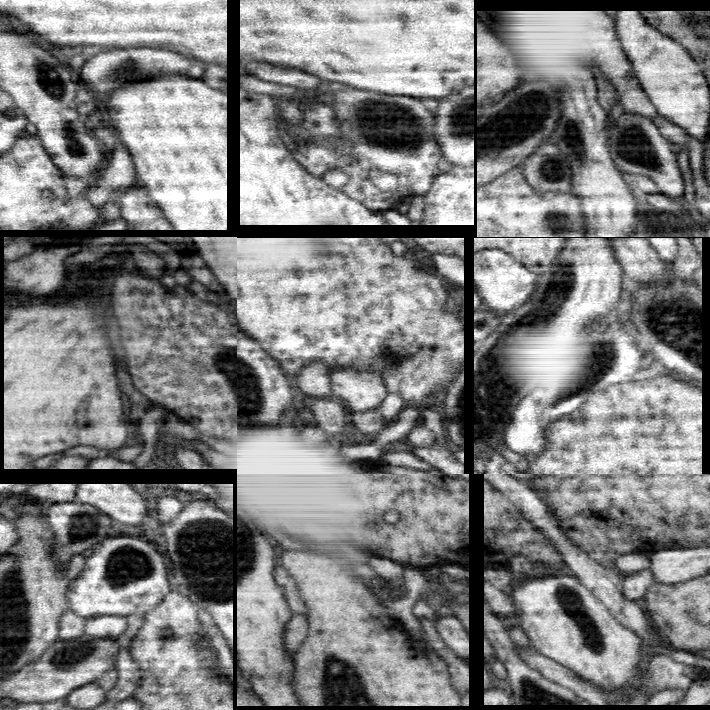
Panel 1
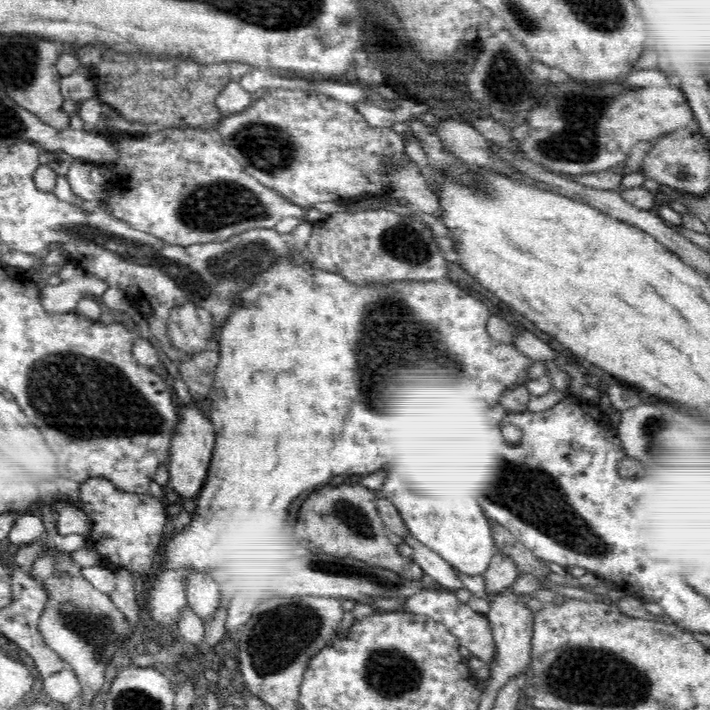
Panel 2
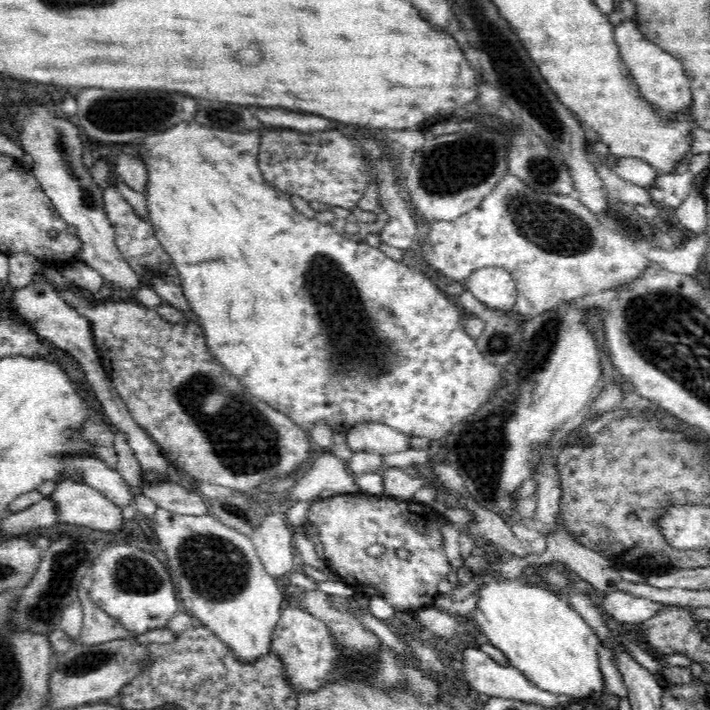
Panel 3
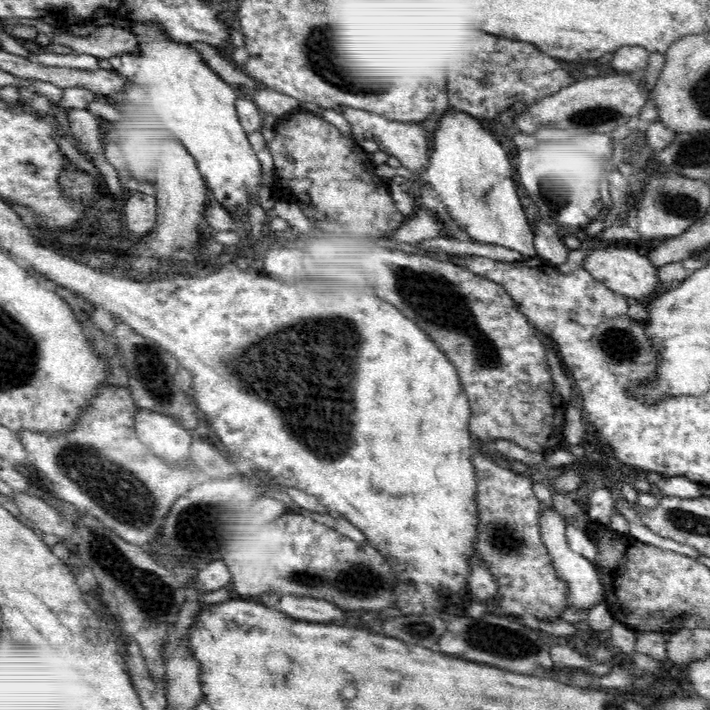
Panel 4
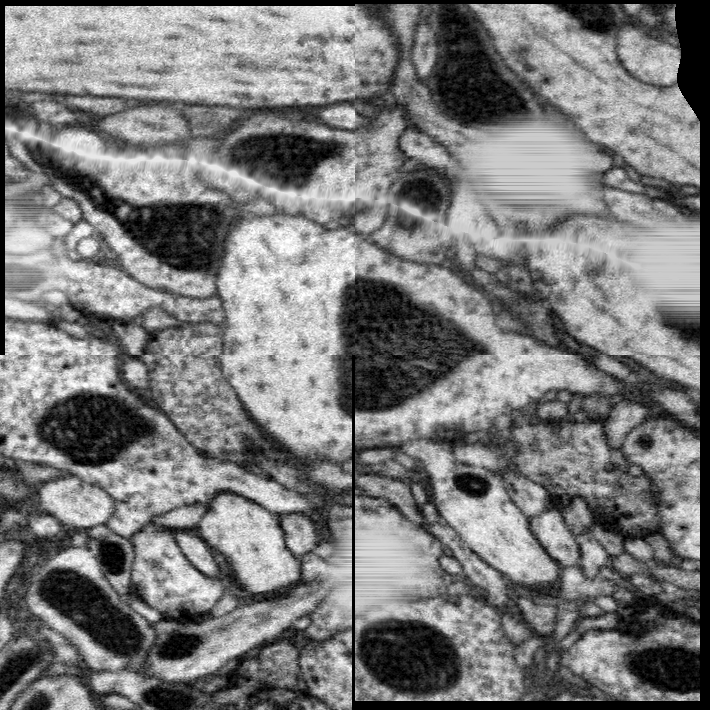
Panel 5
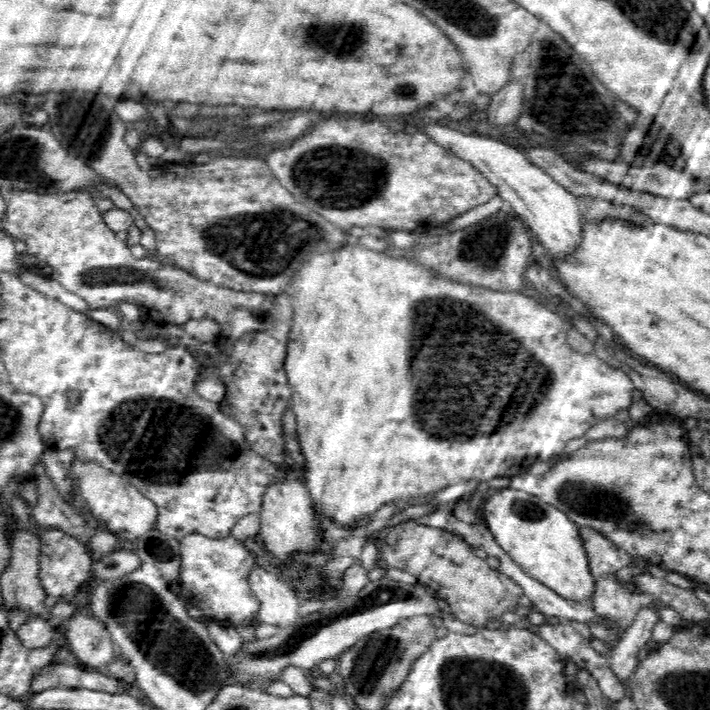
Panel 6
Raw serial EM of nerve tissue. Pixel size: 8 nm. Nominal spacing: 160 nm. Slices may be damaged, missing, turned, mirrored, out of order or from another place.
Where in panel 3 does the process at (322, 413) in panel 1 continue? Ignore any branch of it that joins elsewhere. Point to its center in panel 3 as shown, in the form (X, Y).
(329, 472)

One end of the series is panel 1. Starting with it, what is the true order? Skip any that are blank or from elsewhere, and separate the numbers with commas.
1, 3, 4, 5, 6, 2

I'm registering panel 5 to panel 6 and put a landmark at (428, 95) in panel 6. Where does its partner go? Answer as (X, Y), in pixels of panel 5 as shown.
(352, 78)

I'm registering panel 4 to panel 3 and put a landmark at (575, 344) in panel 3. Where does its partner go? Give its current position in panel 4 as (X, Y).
(94, 349)

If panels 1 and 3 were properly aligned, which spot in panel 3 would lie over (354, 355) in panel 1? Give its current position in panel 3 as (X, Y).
(355, 383)

